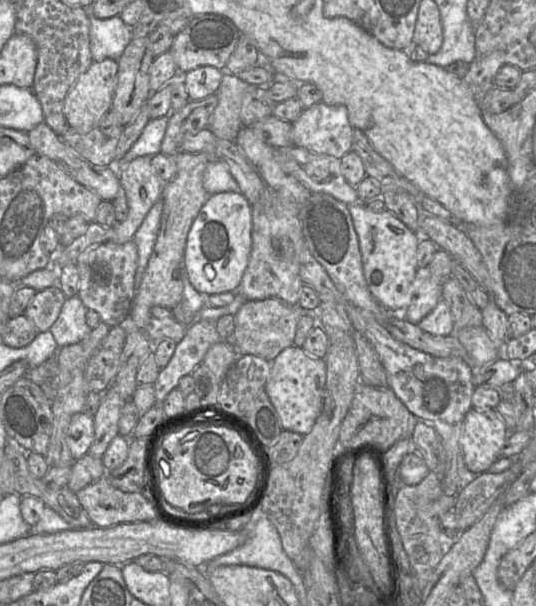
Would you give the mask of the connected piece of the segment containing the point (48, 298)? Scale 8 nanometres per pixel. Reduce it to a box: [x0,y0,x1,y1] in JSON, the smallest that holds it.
[24,285,66,332]

